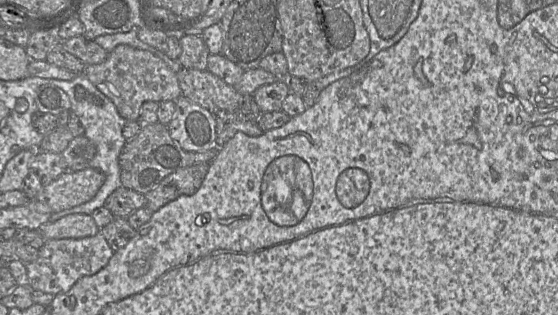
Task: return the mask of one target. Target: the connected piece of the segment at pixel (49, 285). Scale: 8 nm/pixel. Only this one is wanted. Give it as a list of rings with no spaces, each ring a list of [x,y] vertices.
[[[101,232],[84,238],[45,239],[38,258],[25,263],[29,285],[32,290],[53,295],[67,292],[81,277],[100,271],[113,254],[114,250]]]

